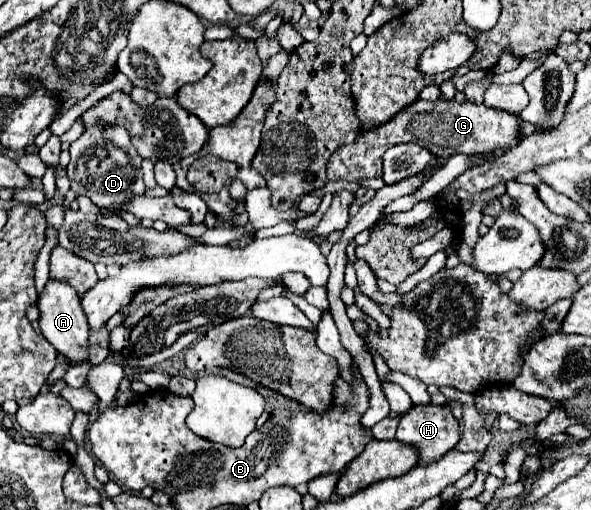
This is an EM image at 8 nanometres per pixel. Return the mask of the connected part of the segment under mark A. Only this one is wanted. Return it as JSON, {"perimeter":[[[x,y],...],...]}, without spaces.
{"perimeter":[[[48,280],[44,292],[38,298],[40,308],[40,328],[44,338],[66,358],[72,360],[72,364],[86,364],[90,360],[90,328],[88,320],[84,316],[84,310],[80,308],[80,298],[76,292],[72,292],[72,286],[66,282]]]}

